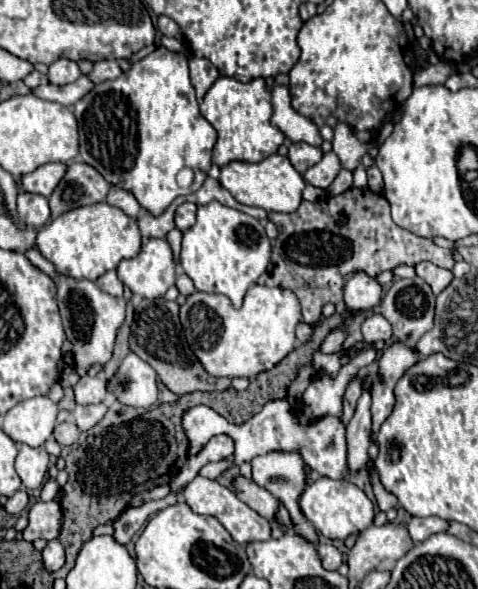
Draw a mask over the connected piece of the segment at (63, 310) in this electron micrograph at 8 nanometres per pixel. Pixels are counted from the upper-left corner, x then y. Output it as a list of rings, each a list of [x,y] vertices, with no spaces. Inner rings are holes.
[[[60,272],[56,274],[54,284],[64,334],[72,344],[74,370],[78,376],[86,376],[94,364],[106,364],[110,360],[118,326],[124,322],[126,300],[130,298],[130,292],[126,292],[124,298],[114,298],[110,294],[102,294],[102,290],[98,290],[92,280],[76,280],[70,276],[62,276]]]

